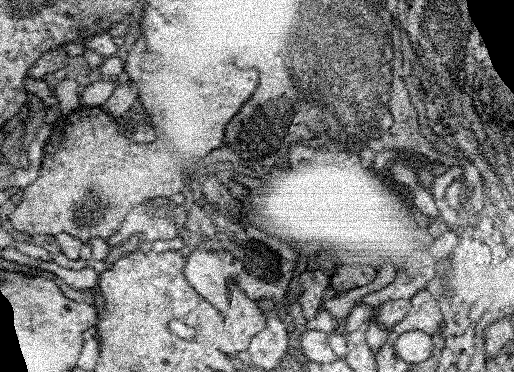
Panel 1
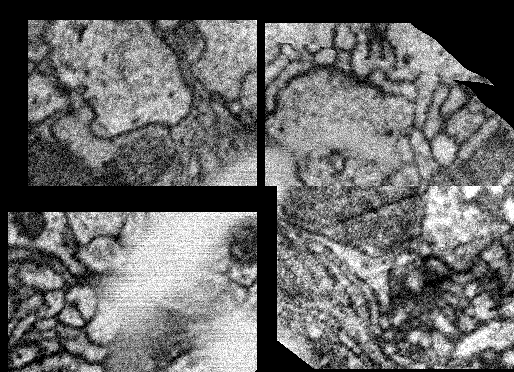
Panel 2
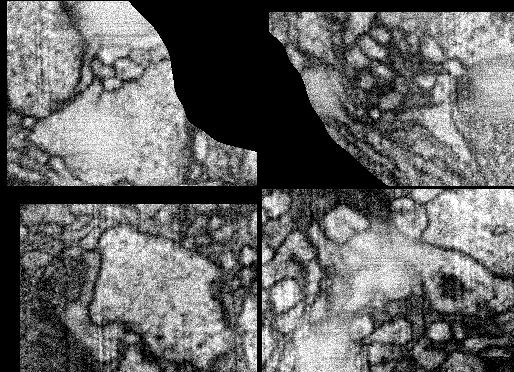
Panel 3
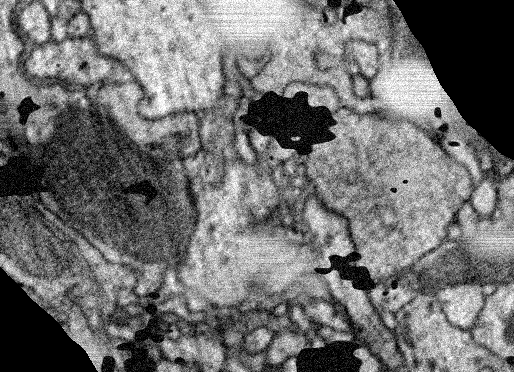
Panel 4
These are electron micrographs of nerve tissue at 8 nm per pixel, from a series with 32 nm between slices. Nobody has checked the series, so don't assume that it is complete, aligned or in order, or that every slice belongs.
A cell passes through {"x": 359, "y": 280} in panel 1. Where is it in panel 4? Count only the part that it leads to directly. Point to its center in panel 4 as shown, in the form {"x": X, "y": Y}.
{"x": 255, "y": 340}

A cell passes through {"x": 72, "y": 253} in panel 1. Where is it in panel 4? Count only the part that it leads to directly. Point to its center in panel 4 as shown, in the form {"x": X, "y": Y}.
{"x": 362, "y": 53}

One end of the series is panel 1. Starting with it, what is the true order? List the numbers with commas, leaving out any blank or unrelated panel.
1, 2, 3, 4

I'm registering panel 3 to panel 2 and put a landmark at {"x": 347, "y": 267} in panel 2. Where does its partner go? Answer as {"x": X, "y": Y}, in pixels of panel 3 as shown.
{"x": 445, "y": 142}

